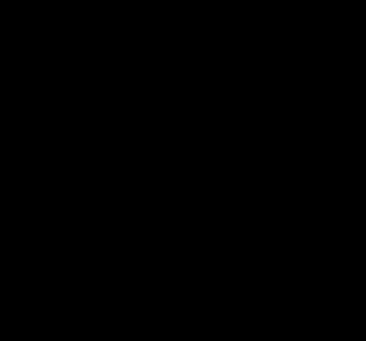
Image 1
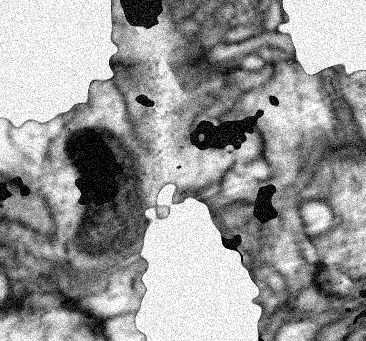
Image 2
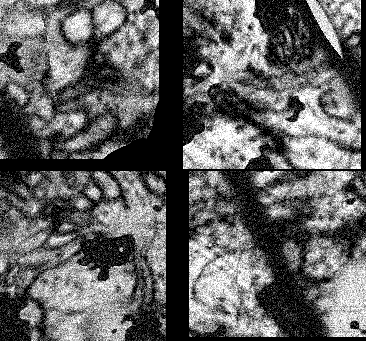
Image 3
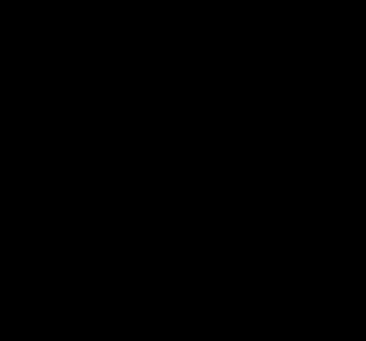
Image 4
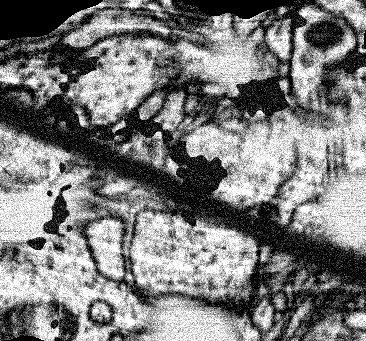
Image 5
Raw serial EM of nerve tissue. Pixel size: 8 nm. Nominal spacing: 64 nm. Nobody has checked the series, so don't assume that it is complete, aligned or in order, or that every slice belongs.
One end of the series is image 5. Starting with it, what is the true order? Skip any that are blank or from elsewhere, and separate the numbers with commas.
5, 3, 2

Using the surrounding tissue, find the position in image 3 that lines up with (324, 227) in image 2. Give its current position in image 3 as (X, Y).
(118, 25)

